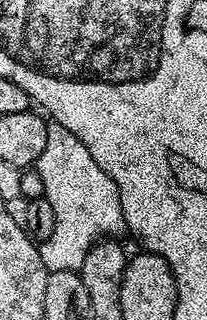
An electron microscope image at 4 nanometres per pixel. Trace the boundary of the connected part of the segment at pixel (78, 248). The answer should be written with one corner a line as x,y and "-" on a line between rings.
55,123
49,124
47,146
43,146
43,154
39,154
35,169
43,178
47,202
51,202
51,210
55,210
55,230
51,230
51,238
39,244
43,266
50,273
59,270
76,272
83,266
83,258
87,258
93,244
116,237
117,231
125,228
119,190
103,166
91,158
87,146
83,146
71,130

